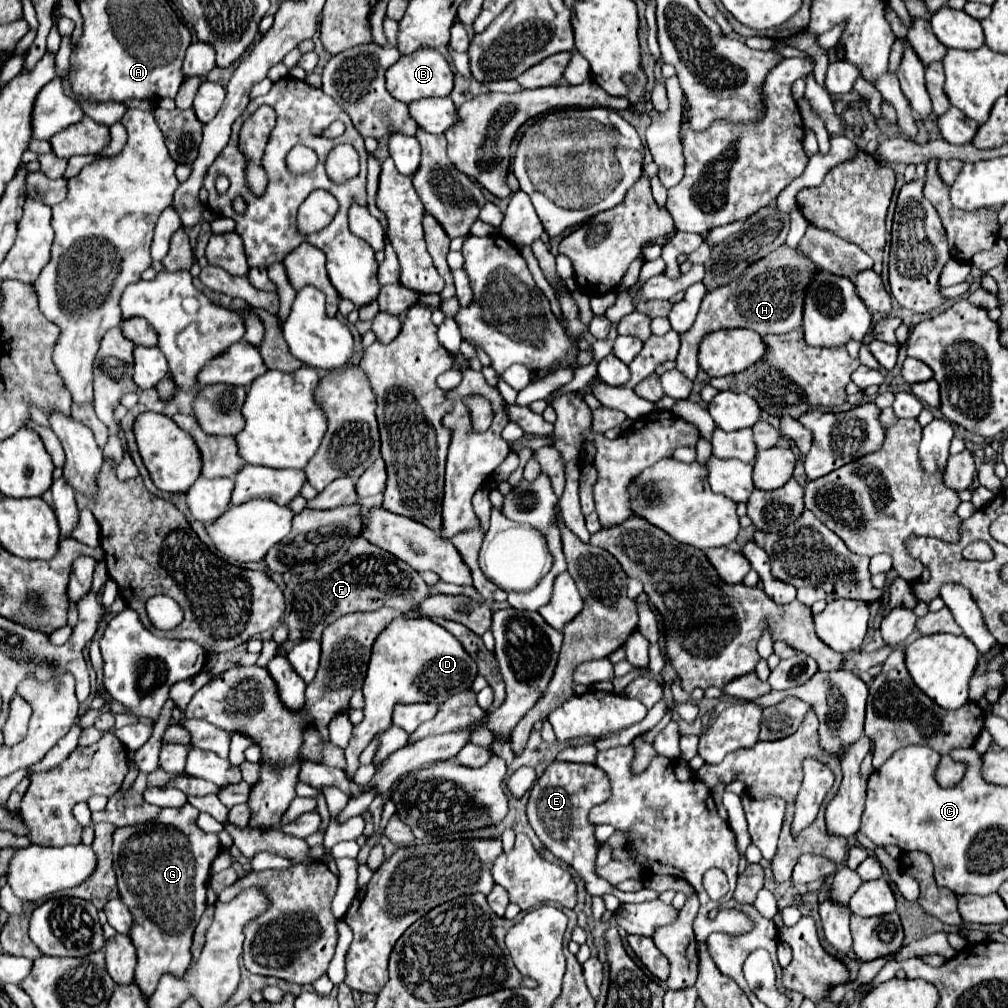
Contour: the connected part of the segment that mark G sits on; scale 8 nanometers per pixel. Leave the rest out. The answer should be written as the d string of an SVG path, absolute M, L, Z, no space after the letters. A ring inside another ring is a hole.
M184 805L182 809L162 809L154 823L120 827L114 833L120 899L134 917L130 933L138 951L134 983L140 987L142 995L146 995L146 1001L164 973L182 977L192 961L192 935L206 909L210 865L220 853L218 837L198 829L196 819L198 811L192 805Z

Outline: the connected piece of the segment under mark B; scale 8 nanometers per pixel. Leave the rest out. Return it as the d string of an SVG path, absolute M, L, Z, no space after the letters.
M420 49L410 55L402 55L386 71L386 87L392 97L404 103L412 103L416 99L426 99L426 97L446 97L454 89L454 73L448 61L436 49Z

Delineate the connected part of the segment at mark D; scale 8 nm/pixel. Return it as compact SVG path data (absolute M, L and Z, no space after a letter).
M404 615L392 619L392 623L378 635L372 649L368 673L362 687L366 699L364 721L354 725L354 739L350 739L350 747L344 751L346 779L354 777L356 769L360 767L360 753L368 747L368 743L392 725L394 705L422 701L436 705L444 703L450 695L458 695L470 689L476 675L478 667L462 643L458 643L454 635L450 635L432 619L412 619Z

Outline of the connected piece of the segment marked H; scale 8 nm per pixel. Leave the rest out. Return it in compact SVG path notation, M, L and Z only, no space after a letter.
M782 245L768 257L750 265L746 273L740 277L740 281L734 279L726 287L708 293L702 299L702 307L692 329L680 335L682 345L676 357L676 369L682 371L690 381L696 379L698 373L696 353L702 339L712 331L746 327L764 337L768 333L786 333L800 327L802 299L806 295L806 287L810 285L810 279L814 279L814 271L820 271L820 267L812 259L808 259L808 255L804 255L798 247Z

